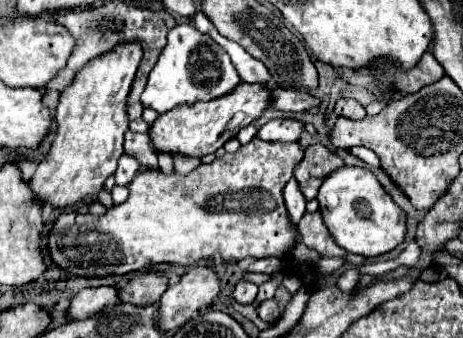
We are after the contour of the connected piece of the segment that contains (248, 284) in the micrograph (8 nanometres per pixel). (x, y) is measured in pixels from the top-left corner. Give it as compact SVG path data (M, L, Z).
M238 281L236 283L236 287L234 287L234 299L238 301L238 303L252 303L254 301L254 297L256 297L256 293L258 293L258 285L256 283L252 283L252 281Z

